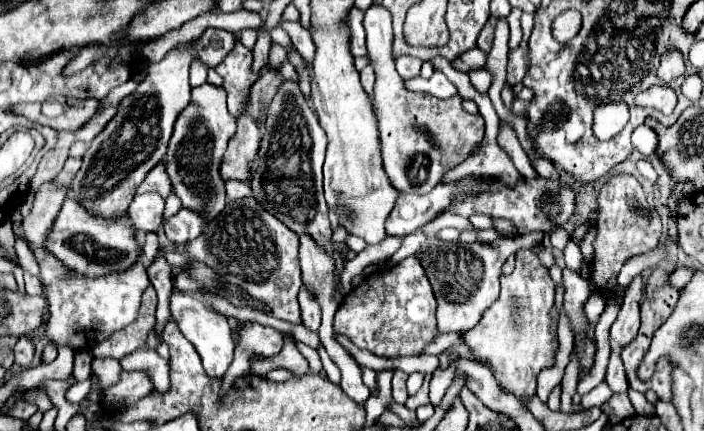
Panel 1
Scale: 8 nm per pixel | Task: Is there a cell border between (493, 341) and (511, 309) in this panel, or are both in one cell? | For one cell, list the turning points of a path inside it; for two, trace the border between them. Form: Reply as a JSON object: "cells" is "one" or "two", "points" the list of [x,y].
{"cells":"one","points":[[503,325]]}

